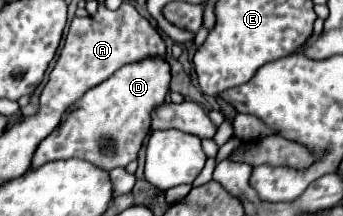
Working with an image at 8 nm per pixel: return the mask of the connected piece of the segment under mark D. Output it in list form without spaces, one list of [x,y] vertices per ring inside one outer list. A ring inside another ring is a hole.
[[[147,57],[137,63],[123,65],[107,81],[89,89],[75,103],[83,107],[71,107],[63,115],[57,129],[45,141],[39,143],[33,167],[39,167],[41,163],[49,163],[55,159],[77,157],[97,165],[103,171],[111,171],[115,167],[125,167],[127,163],[135,161],[143,145],[143,139],[149,133],[149,115],[157,105],[165,101],[165,95],[169,91],[169,81],[171,81],[171,69],[163,57]],[[105,135],[113,139],[117,155],[101,155],[99,141]]]

